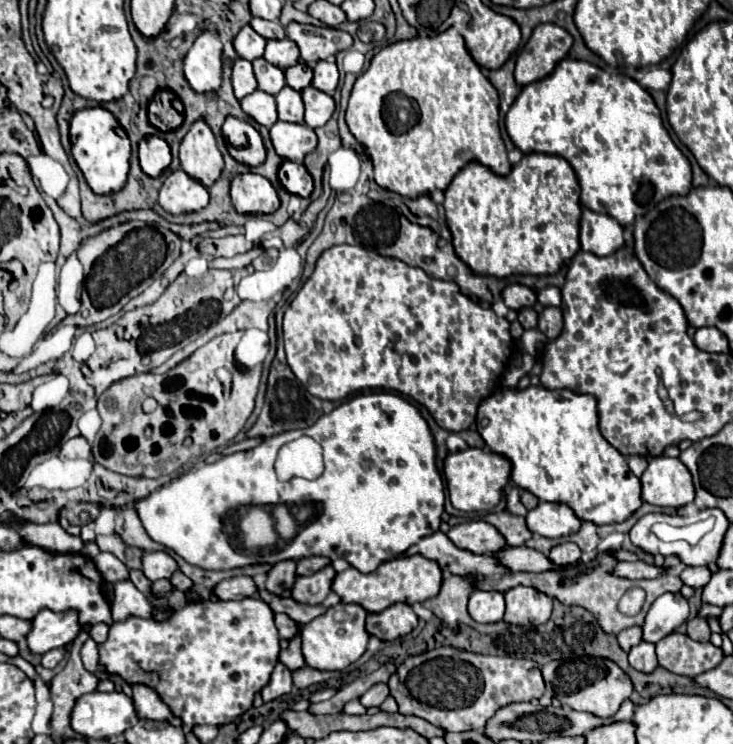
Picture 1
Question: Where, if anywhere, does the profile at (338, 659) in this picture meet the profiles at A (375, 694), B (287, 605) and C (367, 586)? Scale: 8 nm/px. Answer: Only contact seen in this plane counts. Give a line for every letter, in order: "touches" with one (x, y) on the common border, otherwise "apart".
A: apart
B: touches (314, 618)
C: touches (355, 604)

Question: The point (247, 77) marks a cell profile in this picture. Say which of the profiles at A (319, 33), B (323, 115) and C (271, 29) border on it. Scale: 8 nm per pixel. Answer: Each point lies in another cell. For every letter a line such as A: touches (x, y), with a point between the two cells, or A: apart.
A: apart
B: apart
C: apart

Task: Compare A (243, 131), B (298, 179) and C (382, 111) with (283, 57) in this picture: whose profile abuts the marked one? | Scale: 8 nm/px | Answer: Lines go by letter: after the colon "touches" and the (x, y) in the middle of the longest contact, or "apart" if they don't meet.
A: apart
B: apart
C: apart

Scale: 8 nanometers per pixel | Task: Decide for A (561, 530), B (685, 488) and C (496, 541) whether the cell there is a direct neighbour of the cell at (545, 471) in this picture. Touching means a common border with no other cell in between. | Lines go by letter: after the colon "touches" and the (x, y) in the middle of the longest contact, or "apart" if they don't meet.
A: touches (567, 506)
B: touches (641, 490)
C: apart

